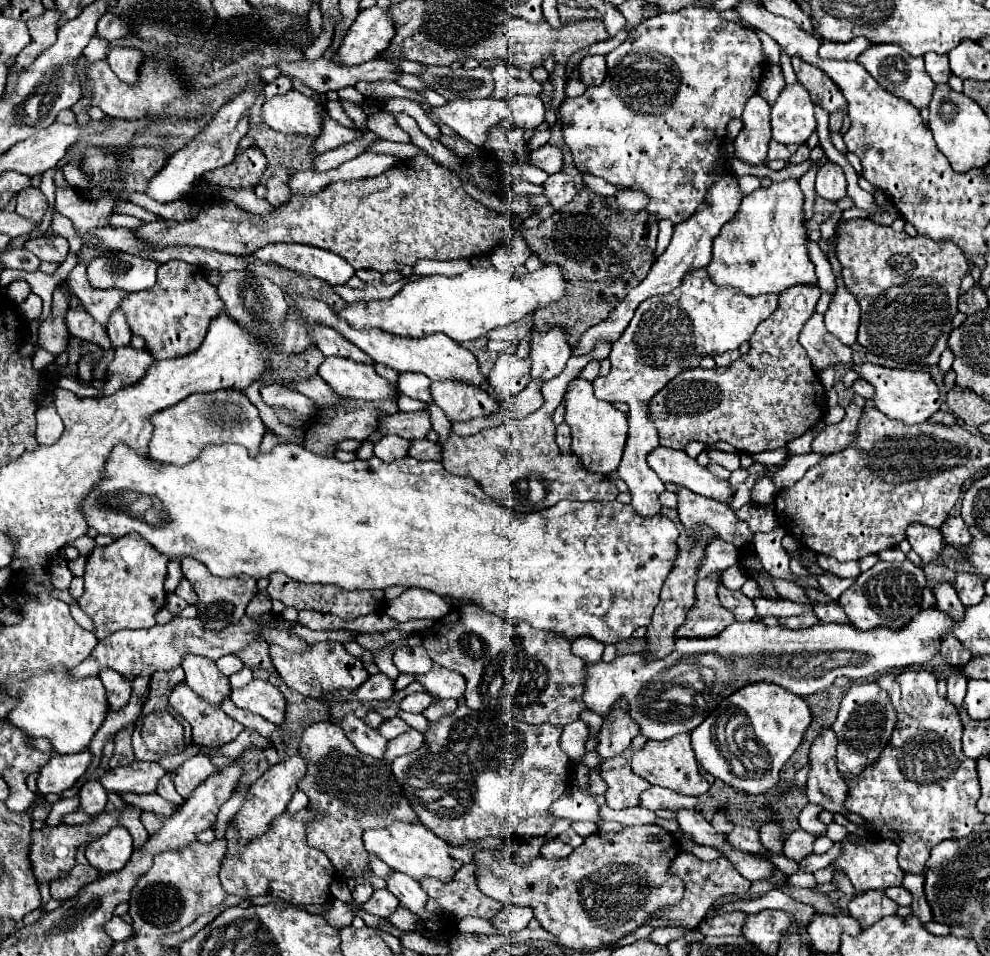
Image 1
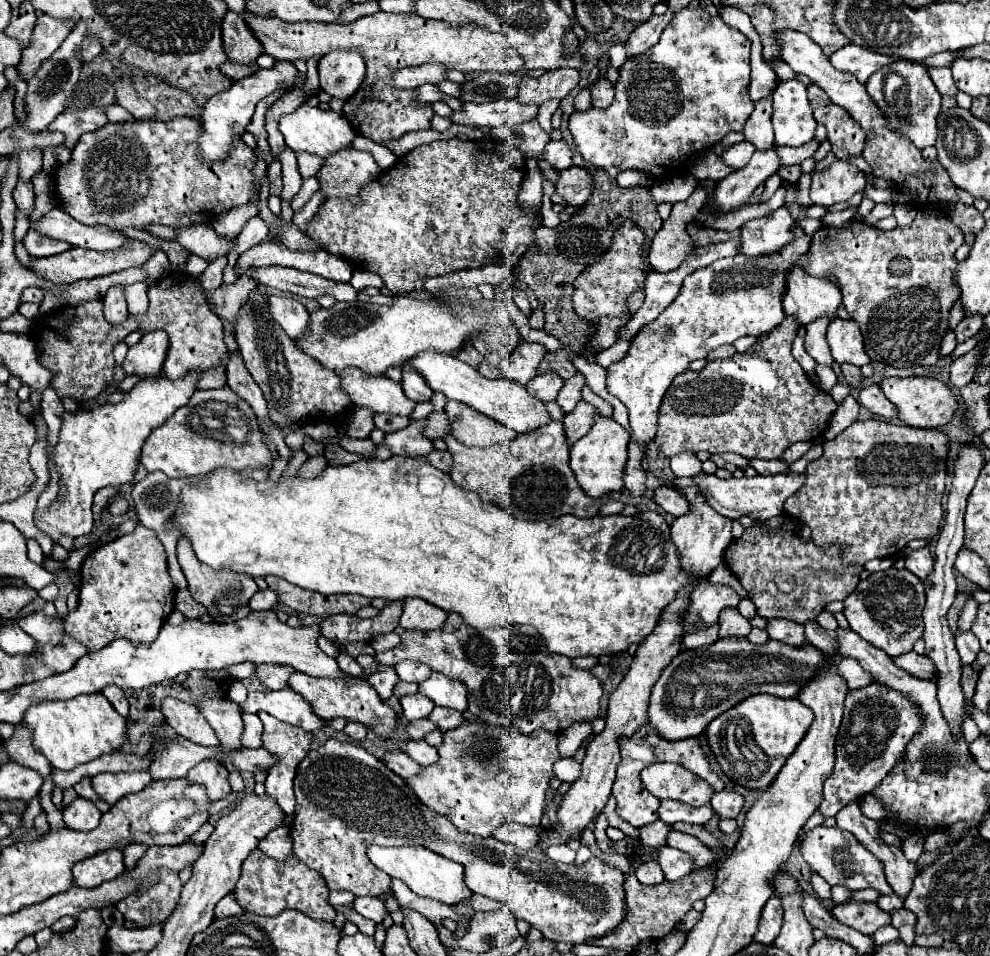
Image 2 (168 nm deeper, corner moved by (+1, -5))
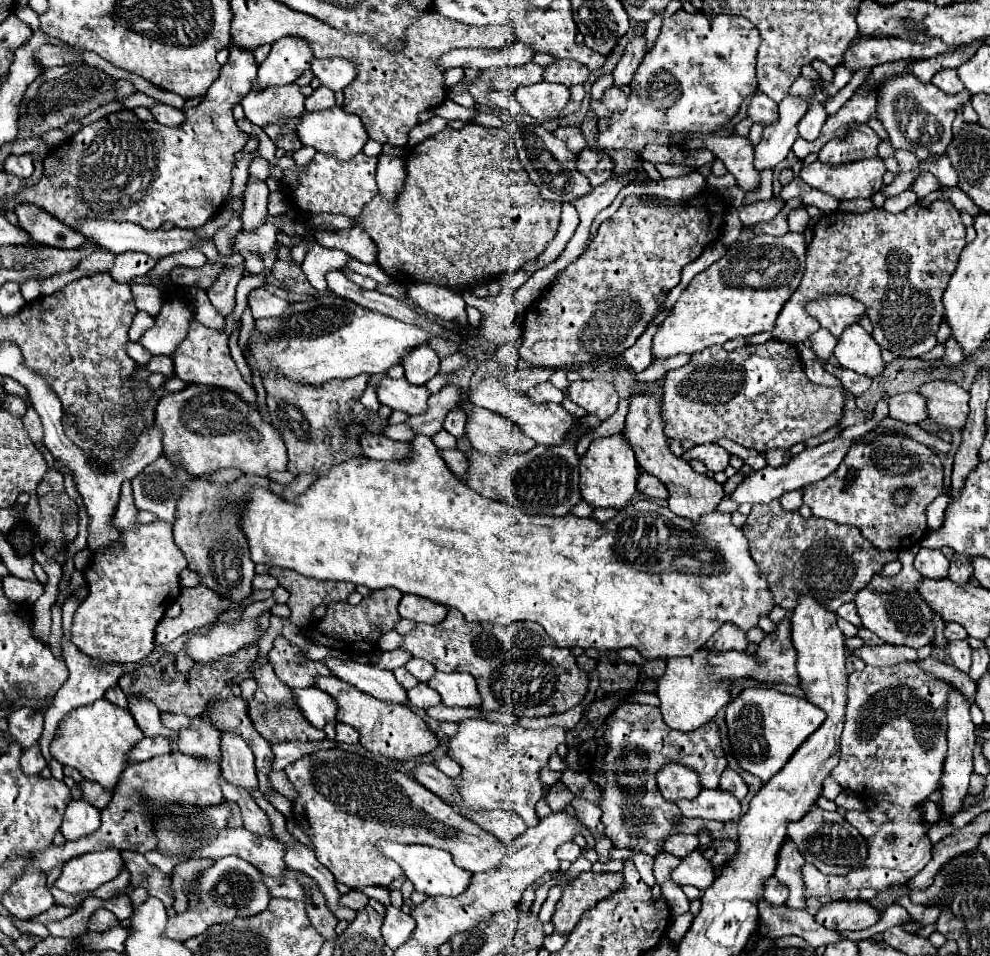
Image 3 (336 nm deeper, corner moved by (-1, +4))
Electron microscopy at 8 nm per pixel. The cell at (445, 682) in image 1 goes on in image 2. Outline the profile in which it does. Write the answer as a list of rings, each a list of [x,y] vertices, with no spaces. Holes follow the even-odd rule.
[[[433,672],[419,684],[419,692],[435,702],[435,706],[447,706],[463,712],[467,708],[467,690],[463,682],[451,680],[441,672]]]

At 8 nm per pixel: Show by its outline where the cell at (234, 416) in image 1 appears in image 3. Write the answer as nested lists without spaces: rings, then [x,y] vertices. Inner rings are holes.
[[[187,385],[183,391],[159,399],[155,423],[163,429],[163,451],[167,457],[179,457],[179,463],[191,475],[211,475],[219,469],[239,469],[265,477],[271,471],[287,469],[287,451],[279,433],[261,419],[237,393],[207,385]]]

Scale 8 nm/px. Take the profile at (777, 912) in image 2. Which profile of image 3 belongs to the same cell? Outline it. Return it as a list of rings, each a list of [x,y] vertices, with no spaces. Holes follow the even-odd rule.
[[[769,877],[765,883],[763,883],[763,895],[765,899],[771,903],[771,905],[783,905],[787,901],[787,895],[789,895],[789,889],[779,883],[775,877]]]

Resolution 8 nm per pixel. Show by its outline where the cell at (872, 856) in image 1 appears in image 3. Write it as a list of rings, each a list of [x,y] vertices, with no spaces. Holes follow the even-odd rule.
[[[813,805],[803,819],[787,825],[787,835],[793,839],[799,853],[803,853],[803,859],[827,875],[849,873],[849,869],[857,869],[867,859],[867,843],[861,833],[853,825],[847,825],[839,813],[823,811],[817,805]]]

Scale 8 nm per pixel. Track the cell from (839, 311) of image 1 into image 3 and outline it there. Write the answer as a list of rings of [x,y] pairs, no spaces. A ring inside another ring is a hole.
[[[853,325],[847,333],[843,333],[837,341],[835,357],[843,369],[851,369],[871,379],[879,377],[885,369],[881,347],[861,325]]]

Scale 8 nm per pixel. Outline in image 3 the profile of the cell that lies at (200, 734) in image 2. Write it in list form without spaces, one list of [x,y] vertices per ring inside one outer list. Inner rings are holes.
[[[161,713],[161,723],[163,727],[171,729],[171,731],[179,731],[187,725],[191,725],[191,717],[183,717],[183,715],[177,715],[177,713]]]

